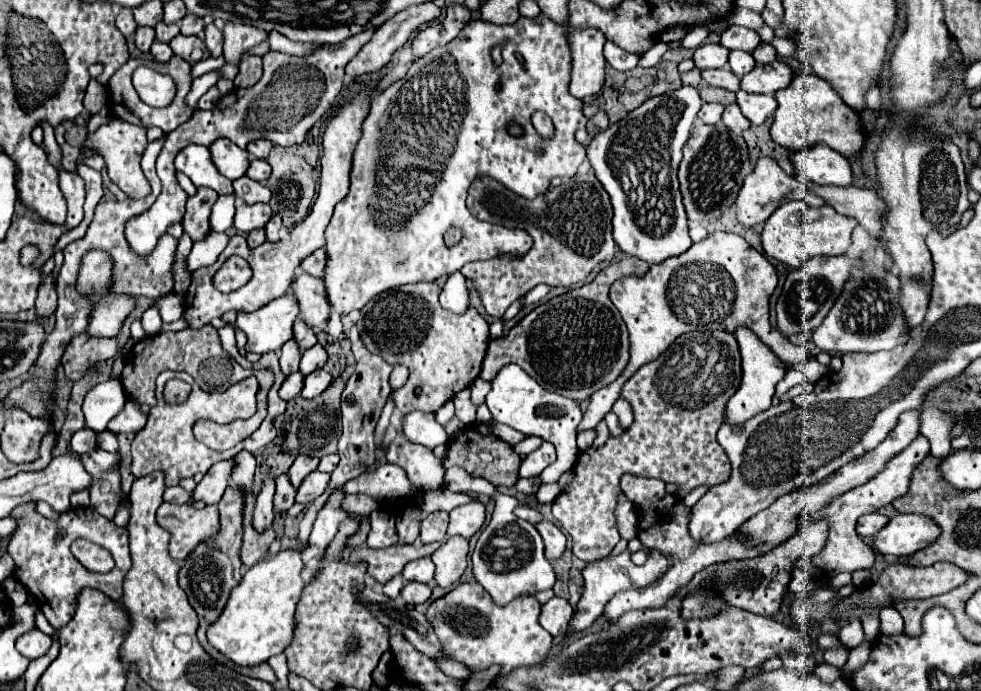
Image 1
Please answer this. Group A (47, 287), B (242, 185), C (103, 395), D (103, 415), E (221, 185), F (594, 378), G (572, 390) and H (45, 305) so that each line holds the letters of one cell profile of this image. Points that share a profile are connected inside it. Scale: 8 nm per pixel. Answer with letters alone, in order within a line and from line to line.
A H
B
C D
E
F G

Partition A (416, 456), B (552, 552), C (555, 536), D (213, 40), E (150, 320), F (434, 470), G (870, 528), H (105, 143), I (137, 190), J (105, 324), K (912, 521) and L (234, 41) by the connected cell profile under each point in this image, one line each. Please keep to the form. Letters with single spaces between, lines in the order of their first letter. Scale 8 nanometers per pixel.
A F
B C
D
E
G
H I
J
K
L

